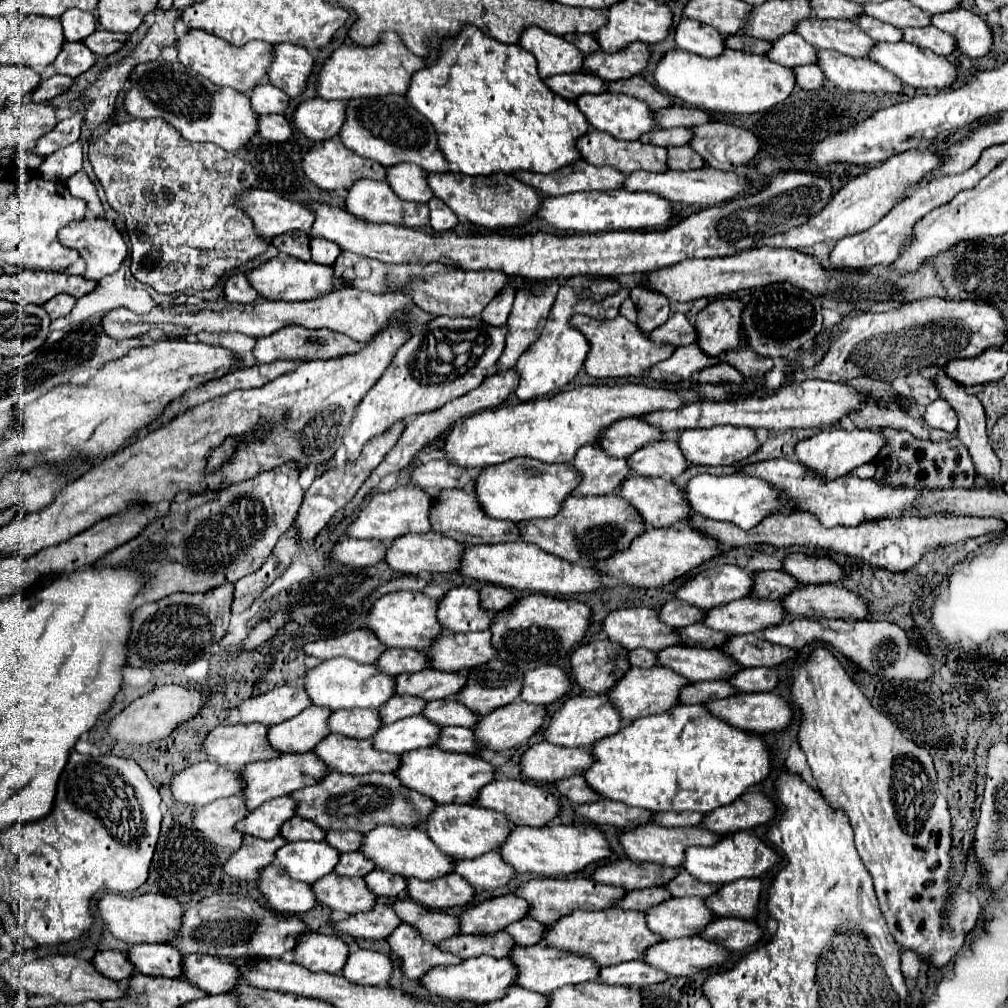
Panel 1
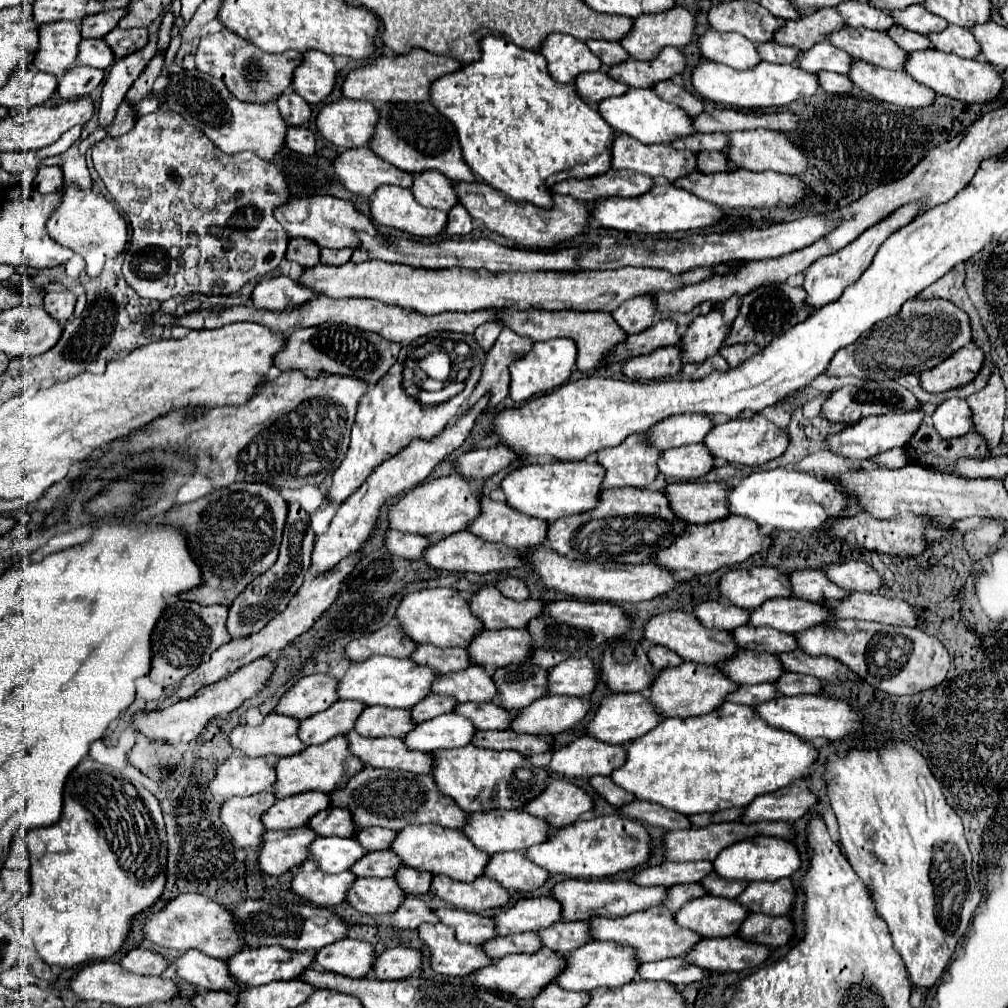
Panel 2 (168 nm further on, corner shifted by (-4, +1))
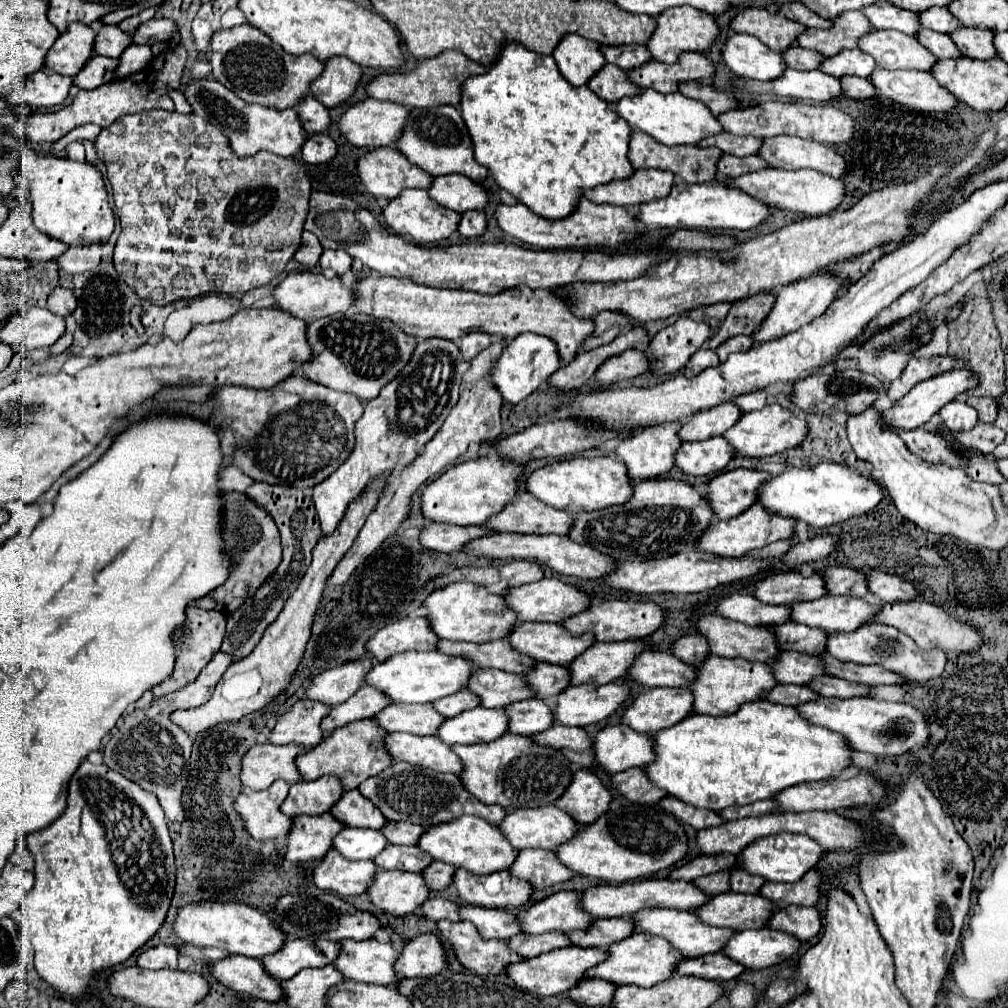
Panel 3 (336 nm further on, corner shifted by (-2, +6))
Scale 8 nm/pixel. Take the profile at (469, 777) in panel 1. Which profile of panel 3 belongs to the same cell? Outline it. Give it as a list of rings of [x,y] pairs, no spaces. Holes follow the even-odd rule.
[[[504,734],[496,742],[452,746],[452,750],[462,758],[464,770],[460,774],[464,788],[474,794],[484,804],[500,804],[508,812],[518,808],[538,808],[544,804],[554,804],[570,786],[574,778],[574,764],[550,746],[540,746],[528,736]]]

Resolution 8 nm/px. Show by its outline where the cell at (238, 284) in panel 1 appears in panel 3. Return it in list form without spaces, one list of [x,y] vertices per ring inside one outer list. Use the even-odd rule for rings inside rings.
[[[292,270],[274,290],[274,298],[278,302],[276,306],[306,322],[314,322],[320,316],[330,316],[336,312],[346,312],[354,304],[354,294],[356,290],[352,286],[342,284],[340,276],[328,278],[324,274],[312,274],[308,270]]]

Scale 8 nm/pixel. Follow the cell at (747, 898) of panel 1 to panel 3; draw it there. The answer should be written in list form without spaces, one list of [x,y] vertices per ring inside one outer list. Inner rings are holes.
[[[810,870],[800,882],[792,884],[776,884],[776,882],[766,882],[760,890],[762,896],[774,902],[776,908],[784,908],[790,904],[796,906],[816,906],[820,900],[820,888],[824,884],[824,876],[818,870]]]

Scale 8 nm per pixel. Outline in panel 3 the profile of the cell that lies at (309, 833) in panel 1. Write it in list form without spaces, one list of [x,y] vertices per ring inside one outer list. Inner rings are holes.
[[[348,790],[344,798],[330,810],[346,826],[352,828],[384,828],[388,824],[386,816],[358,790]]]

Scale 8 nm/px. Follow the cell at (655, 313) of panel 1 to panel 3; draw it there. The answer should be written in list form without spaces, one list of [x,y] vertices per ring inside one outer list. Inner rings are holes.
[[[600,312],[592,320],[594,320],[594,332],[584,340],[582,350],[592,350],[592,348],[612,342],[630,324],[628,318],[624,318],[622,314],[616,314],[616,312]]]

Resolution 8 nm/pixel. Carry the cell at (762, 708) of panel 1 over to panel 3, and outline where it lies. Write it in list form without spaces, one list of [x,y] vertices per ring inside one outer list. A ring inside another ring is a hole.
[[[820,696],[816,702],[806,702],[804,706],[798,706],[798,710],[812,724],[846,736],[854,750],[870,752],[876,756],[902,756],[912,748],[924,748],[930,738],[924,714],[904,702],[884,702],[876,698],[840,700]]]

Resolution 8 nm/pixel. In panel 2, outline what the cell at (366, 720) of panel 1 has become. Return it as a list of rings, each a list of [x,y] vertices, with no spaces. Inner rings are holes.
[[[364,701],[366,709],[356,719],[354,731],[364,737],[402,737],[414,729],[410,713],[400,707],[384,707],[386,701]]]

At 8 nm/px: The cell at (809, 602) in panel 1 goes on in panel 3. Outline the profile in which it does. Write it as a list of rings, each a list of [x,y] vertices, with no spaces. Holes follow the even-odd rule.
[[[914,600],[914,602],[898,602],[898,604],[884,604],[880,614],[876,616],[876,620],[880,624],[888,624],[888,626],[894,626],[898,628],[900,632],[912,636],[918,646],[922,650],[932,650],[932,648],[940,648],[944,652],[956,652],[956,654],[976,654],[976,650],[980,650],[982,646],[982,634],[964,624],[964,622],[958,622],[956,618],[952,618],[948,612],[944,612],[940,606],[936,604],[930,604],[930,602],[920,602],[920,600]]]

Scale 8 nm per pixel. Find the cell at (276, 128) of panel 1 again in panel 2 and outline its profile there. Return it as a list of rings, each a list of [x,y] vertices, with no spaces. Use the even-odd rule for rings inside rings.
[[[288,127],[286,147],[302,155],[312,155],[316,151],[316,137],[306,127]]]

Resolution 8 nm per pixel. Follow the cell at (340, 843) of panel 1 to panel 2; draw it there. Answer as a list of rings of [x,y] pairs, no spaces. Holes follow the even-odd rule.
[[[370,827],[370,829],[358,829],[354,839],[366,849],[366,851],[378,851],[388,849],[390,839],[394,839],[396,831],[386,831],[384,827]]]

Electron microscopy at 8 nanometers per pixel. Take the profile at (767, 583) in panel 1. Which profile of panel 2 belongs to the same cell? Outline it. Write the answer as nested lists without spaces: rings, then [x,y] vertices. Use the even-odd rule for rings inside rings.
[[[800,569],[788,575],[790,583],[792,583],[792,591],[798,593],[798,599],[806,599],[806,601],[824,601],[824,603],[834,603],[838,599],[844,599],[848,595],[848,591],[838,589],[838,585],[828,583],[828,579],[824,577],[822,571],[814,571],[814,569]]]

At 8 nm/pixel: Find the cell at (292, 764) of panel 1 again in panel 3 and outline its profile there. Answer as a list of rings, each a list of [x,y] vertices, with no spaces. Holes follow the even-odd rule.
[[[374,718],[358,720],[346,724],[344,728],[336,728],[316,748],[300,754],[296,758],[296,766],[304,776],[304,780],[316,780],[324,774],[338,774],[340,778],[344,778],[344,786],[348,786],[348,790],[358,788],[358,784],[362,784],[366,778],[376,776],[380,774],[380,770],[392,766],[392,756],[384,746],[386,736],[388,732]]]

